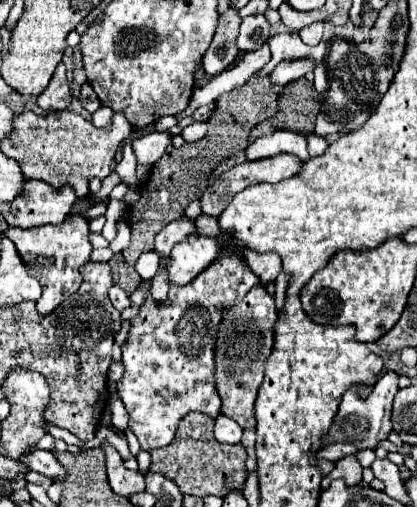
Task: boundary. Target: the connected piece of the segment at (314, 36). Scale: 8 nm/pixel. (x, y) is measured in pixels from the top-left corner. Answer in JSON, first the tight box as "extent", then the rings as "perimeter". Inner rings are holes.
{"extent":[300,23,322,45],"perimeter":[[[314,23],[300,31],[300,37],[306,45],[318,45],[322,41],[322,23]]]}

